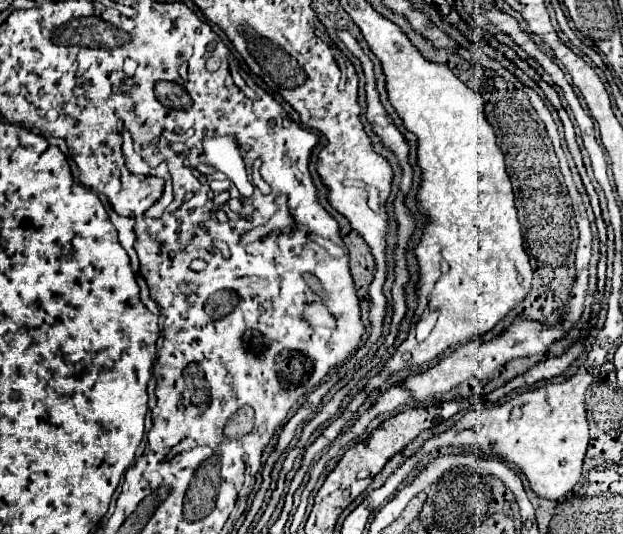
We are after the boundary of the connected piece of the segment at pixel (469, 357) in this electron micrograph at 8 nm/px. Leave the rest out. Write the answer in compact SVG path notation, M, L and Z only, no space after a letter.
M562 149L556 151L558 155L558 161L560 161L560 171L564 175L564 183L566 183L566 189L568 189L568 195L572 199L572 207L574 207L574 213L576 213L576 223L578 223L578 231L580 231L580 243L578 243L576 249L576 281L572 285L572 291L570 291L570 299L566 303L566 307L562 309L562 319L558 325L550 325L550 323L540 323L540 321L532 321L532 319L526 319L526 317L516 317L512 321L512 325L498 337L490 339L490 341L478 341L478 339L472 339L464 345L460 345L458 349L454 349L452 353L448 353L444 359L440 359L434 367L430 367L428 371L424 373L418 373L418 375L412 375L406 379L404 385L400 387L388 387L386 391L380 393L380 397L376 399L376 403L358 417L358 421L344 433L342 441L348 443L352 441L354 437L362 435L362 431L368 427L368 423L380 415L380 413L396 413L398 407L402 407L406 401L416 401L416 403L428 403L432 397L436 395L442 395L442 393L448 393L452 387L456 387L458 383L470 379L470 377L486 377L490 373L494 373L498 367L506 365L506 361L514 359L514 357L530 357L530 355L536 355L536 353L546 353L550 349L550 345L554 343L554 339L560 339L566 335L566 331L572 327L574 323L574 317L580 317L582 315L582 307L584 307L584 297L586 297L586 287L588 287L588 263L590 263L590 247L592 247L592 233L590 233L590 225L588 225L588 217L586 217L586 209L584 209L584 203L582 203L582 197L572 181L572 175L570 175L570 169L568 169L568 161L566 161L566 155Z

